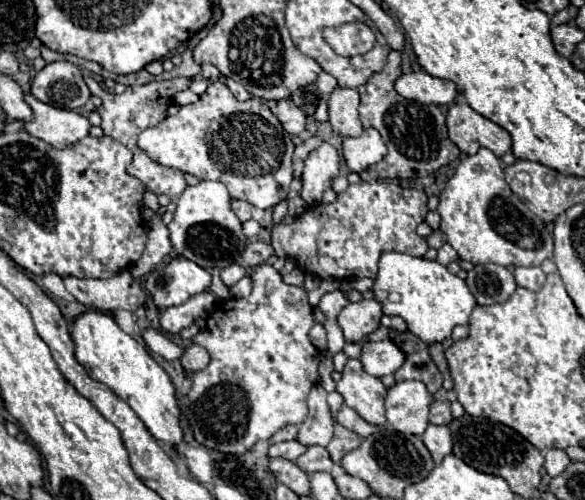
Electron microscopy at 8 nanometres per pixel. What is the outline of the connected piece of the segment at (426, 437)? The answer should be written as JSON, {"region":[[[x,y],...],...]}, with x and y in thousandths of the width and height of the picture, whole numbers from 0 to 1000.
{"region":[[[733,848],[726,868],[720,872],[723,888],[730,892],[730,900],[737,904],[737,916],[744,928],[750,928],[757,920],[757,912],[771,908],[771,864],[764,852],[747,852],[747,848]]]}

